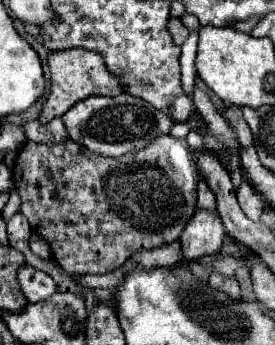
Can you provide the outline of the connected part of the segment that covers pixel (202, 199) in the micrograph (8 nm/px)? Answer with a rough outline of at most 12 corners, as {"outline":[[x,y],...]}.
{"outline":[[199,181],[197,209],[215,211],[215,195]]}

